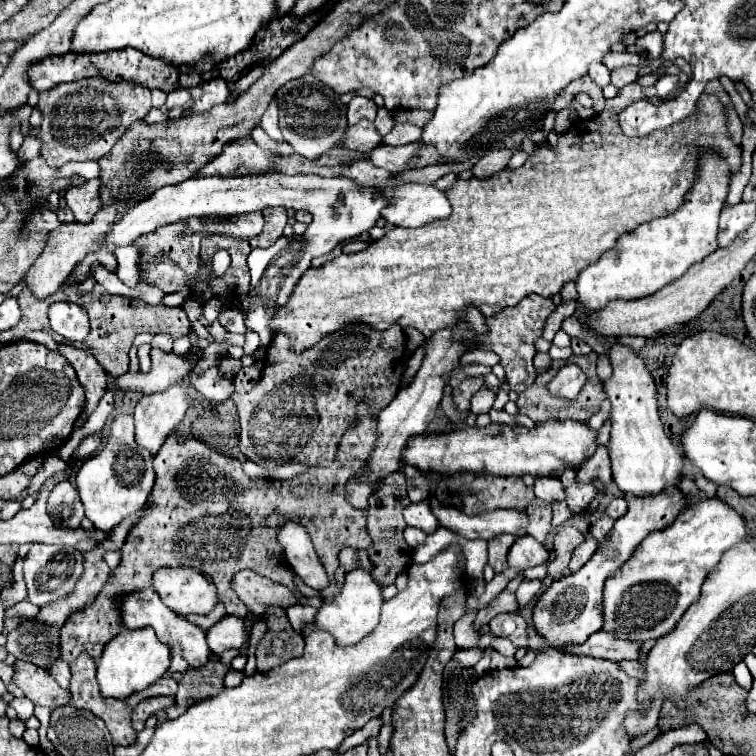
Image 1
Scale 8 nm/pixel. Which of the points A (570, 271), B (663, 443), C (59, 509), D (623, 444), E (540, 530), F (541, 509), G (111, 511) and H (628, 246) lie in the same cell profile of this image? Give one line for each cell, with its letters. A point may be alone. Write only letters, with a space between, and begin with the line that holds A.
A
B D
C
E F
G
H

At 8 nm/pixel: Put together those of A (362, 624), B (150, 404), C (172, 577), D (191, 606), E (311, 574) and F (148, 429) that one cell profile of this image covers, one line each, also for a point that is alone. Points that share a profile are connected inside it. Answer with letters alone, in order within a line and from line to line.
A
B F
C D
E

